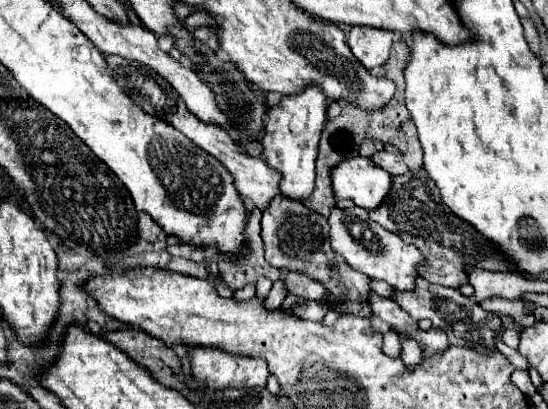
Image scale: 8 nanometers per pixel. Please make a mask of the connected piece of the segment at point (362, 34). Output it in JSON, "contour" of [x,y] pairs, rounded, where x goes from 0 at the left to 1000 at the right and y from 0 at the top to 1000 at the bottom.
{"contour":[[[641,66],[633,110],[641,115],[644,134],[659,149],[662,164],[684,169],[706,154],[710,125],[717,115],[717,81],[699,71],[673,71],[673,66]]]}

